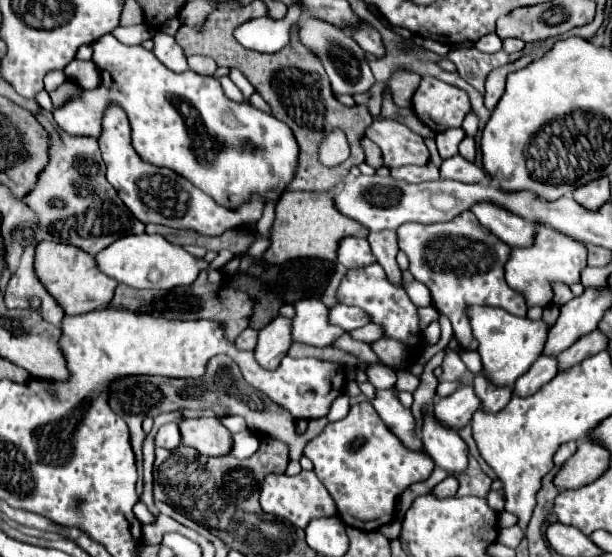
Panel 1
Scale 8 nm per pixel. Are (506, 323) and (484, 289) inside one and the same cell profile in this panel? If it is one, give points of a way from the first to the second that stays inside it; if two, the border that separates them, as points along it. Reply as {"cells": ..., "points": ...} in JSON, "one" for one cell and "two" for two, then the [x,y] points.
{"cells":"two","points":[[477,351],[478,342],[472,333],[468,309],[475,306],[488,306],[502,308],[515,316],[526,317]]}

